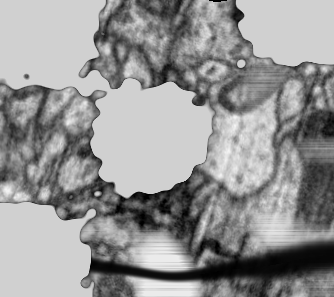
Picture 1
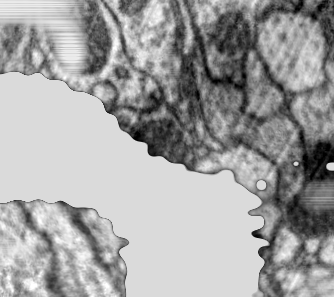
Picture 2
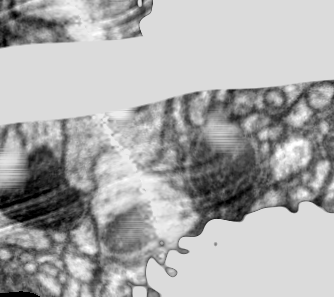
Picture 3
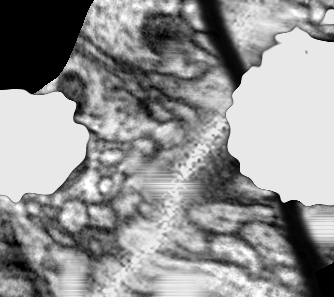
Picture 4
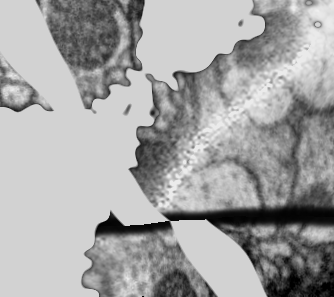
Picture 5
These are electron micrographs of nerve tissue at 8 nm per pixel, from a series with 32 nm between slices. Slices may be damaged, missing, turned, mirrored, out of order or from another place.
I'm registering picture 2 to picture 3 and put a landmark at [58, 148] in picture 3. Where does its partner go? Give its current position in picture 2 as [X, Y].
[307, 150]

